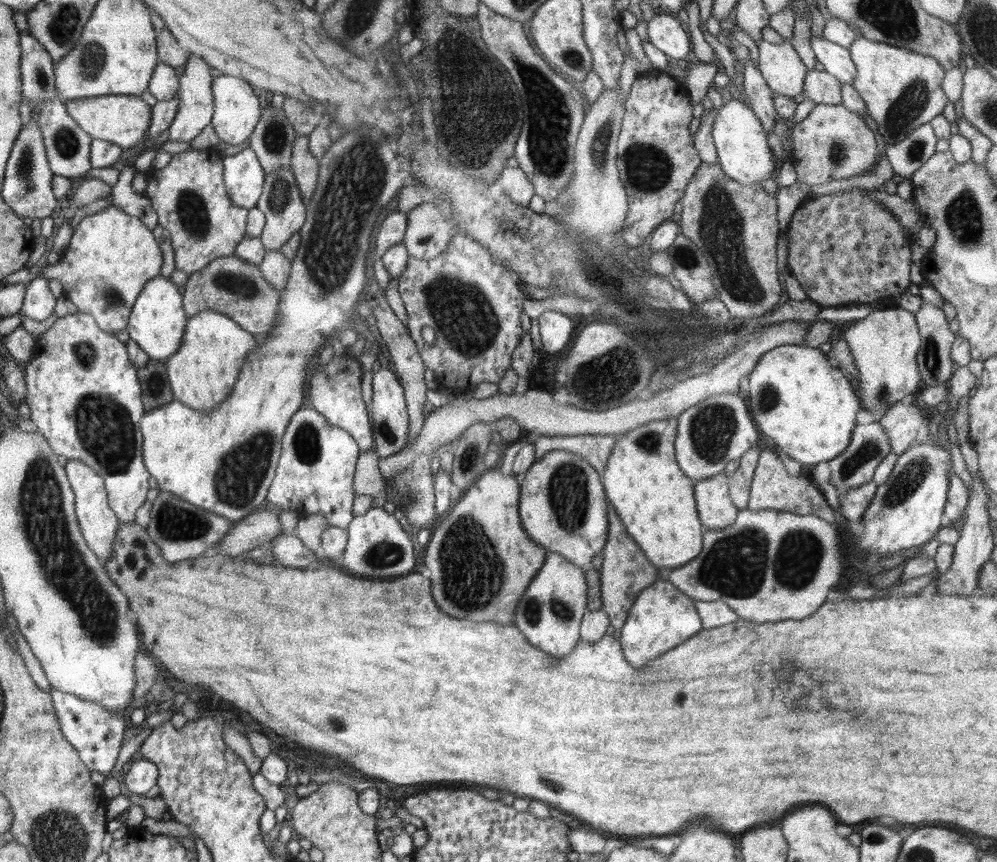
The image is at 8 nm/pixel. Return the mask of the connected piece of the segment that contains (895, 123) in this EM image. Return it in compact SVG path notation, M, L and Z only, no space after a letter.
M858 36L852 42L849 51L856 67L856 80L852 87L862 96L868 107L868 115L876 122L878 134L882 136L887 146L904 140L910 132L930 123L944 111L949 102L942 89L945 71L935 58L922 56L918 52L898 48L896 45L868 40L862 36Z

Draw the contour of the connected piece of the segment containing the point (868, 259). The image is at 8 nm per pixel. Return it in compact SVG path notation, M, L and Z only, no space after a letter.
M863 189L807 198L786 231L790 272L807 298L822 308L858 300L870 304L884 296L899 296L911 284L911 234Z

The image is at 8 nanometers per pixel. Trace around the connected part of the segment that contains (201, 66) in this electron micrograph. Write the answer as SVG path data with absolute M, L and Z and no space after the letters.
M190 54L189 59L185 62L185 71L179 76L179 94L180 102L178 104L179 112L172 124L169 125L168 140L176 142L191 142L196 138L203 128L213 120L214 102L211 90L213 76L211 75L211 67L196 54Z

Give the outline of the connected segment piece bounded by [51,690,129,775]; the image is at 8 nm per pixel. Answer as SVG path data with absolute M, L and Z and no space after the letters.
M51 690L51 696L60 730L64 738L76 749L86 768L91 772L110 774L118 760L122 739L129 734L124 726L124 712L110 712L97 702L82 700L74 694L58 690Z

